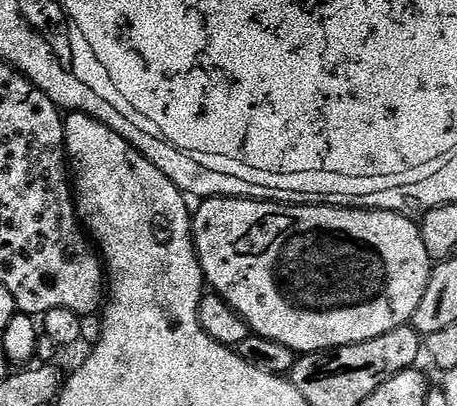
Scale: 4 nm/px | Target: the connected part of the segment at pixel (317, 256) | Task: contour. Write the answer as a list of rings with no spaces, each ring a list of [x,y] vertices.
[[[208,197],[201,203],[204,204],[194,211],[194,238],[207,286],[215,294],[223,297],[224,301],[231,304],[232,308],[245,319],[253,336],[281,343],[300,355],[310,355],[313,351],[334,351],[337,347],[370,341],[374,337],[382,337],[382,333],[390,333],[413,322],[434,266],[434,261],[426,253],[426,241],[422,241],[420,224],[415,218],[407,219],[404,216],[407,214],[396,209],[369,209],[364,205],[358,207],[317,205],[311,201],[290,203],[267,199]]]

